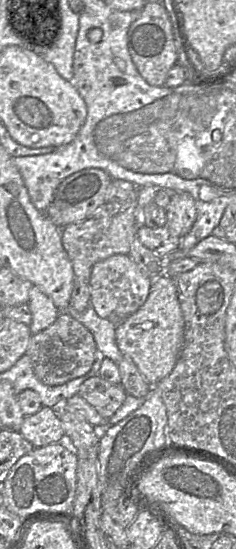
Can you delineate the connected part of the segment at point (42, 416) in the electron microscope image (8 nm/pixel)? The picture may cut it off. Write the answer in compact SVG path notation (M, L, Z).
M43 406L37 413L26 416L19 429L34 447L64 443L65 432L56 409Z

